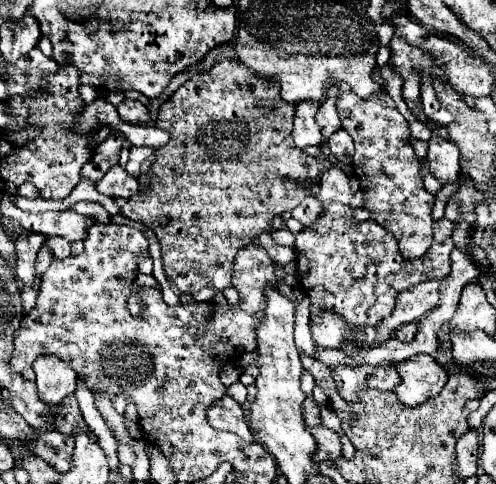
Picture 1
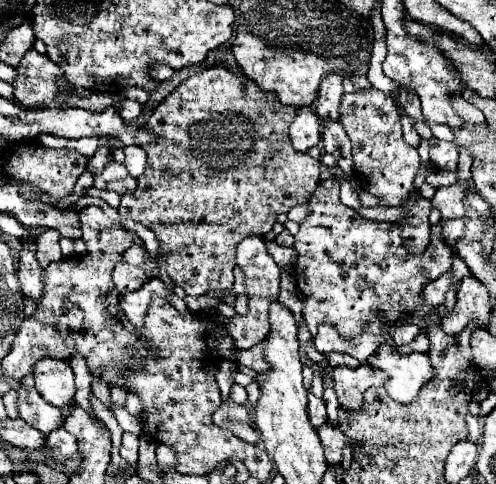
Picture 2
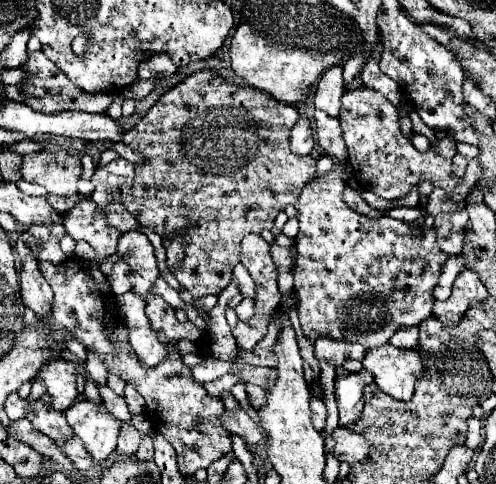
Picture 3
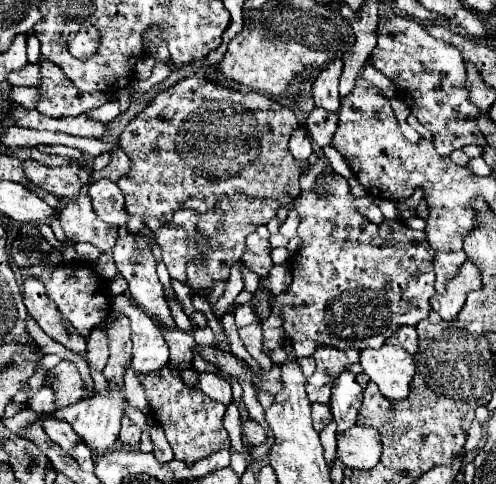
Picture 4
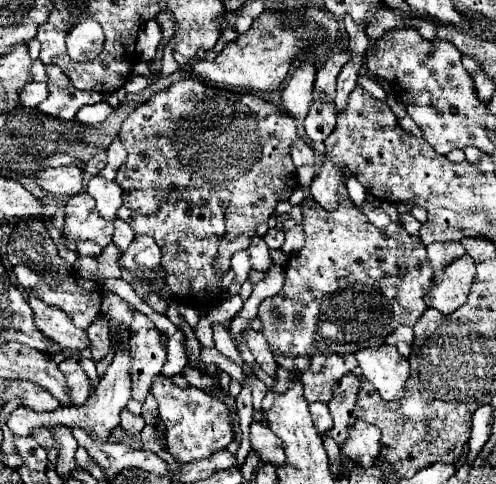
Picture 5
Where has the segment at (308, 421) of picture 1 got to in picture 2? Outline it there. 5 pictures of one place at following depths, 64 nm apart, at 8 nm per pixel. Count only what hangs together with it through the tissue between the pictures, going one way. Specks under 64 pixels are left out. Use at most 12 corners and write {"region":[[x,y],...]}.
{"region":[[308,394],[308,418],[314,428],[326,424],[322,398]]}

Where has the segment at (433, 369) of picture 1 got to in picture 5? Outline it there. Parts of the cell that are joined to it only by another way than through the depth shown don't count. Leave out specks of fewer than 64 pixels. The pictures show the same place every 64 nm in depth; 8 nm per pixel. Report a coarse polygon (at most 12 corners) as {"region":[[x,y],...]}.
{"region":[[394,346],[356,360],[382,400],[404,396],[410,364]]}

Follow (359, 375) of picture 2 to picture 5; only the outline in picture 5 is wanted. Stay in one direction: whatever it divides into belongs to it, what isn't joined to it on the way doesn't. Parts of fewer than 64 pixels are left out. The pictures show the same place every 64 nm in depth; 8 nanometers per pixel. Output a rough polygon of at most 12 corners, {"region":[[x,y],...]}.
{"region":[[342,376],[328,404],[334,418],[330,436],[346,440],[356,422],[354,404],[362,380]]}

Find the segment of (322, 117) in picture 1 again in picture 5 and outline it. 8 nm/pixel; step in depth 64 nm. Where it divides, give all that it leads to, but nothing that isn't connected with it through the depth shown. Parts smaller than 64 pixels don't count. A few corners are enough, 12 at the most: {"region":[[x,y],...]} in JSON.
{"region":[[348,52],[334,54],[316,74],[314,98],[334,104],[336,76]]}

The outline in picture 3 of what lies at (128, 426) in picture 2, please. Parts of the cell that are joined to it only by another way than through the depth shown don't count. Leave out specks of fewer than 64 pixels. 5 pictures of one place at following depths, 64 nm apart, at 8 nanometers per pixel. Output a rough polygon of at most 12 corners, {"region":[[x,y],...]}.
{"region":[[100,386],[102,400],[122,424],[132,424],[124,398]]}

